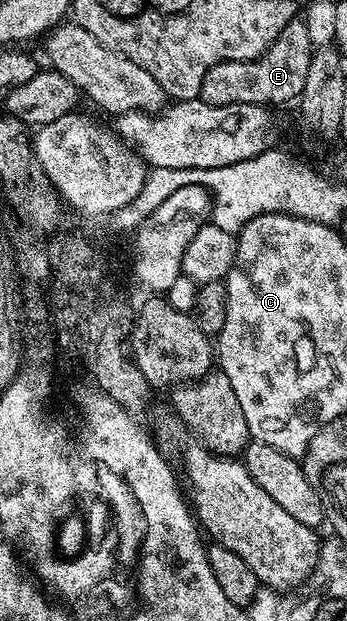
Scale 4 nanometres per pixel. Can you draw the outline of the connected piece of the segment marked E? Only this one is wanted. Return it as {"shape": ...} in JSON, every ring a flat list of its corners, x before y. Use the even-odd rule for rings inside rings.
{"shape":[[294,19,260,57,253,61,223,61,208,69,202,79,199,100,211,105,254,103,265,107,295,102,302,87,306,87,306,74,310,71,313,52,303,20]]}

